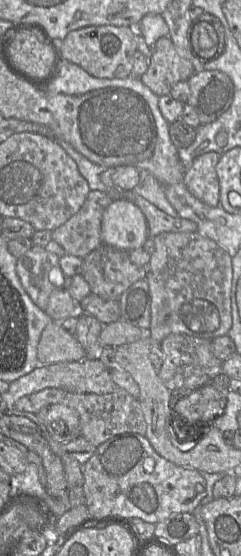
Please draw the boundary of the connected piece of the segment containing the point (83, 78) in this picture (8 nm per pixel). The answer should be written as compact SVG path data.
M62 59L56 79L45 90L47 93L79 96L91 91L106 88L124 88L140 94L151 103L151 108L157 111L159 98L140 79L129 77L125 79L98 79L79 66Z

